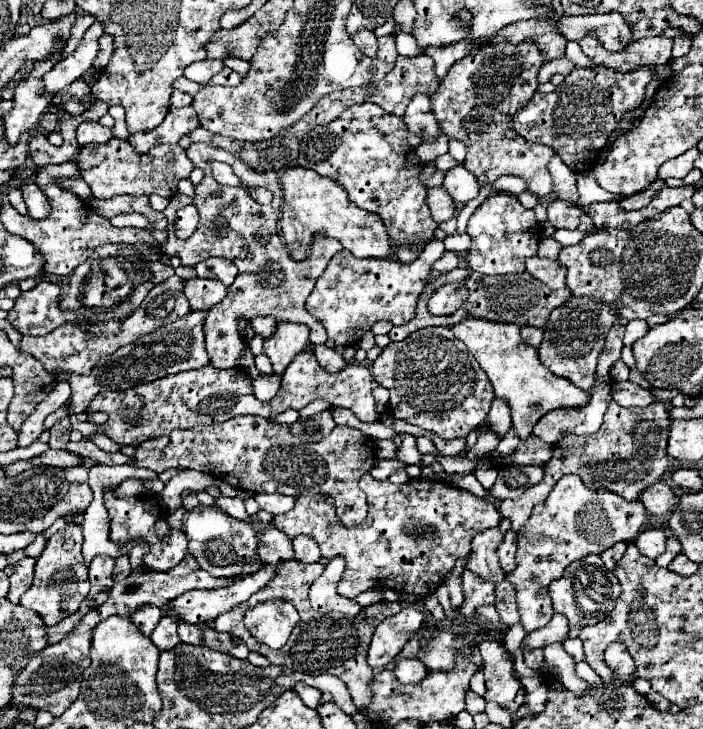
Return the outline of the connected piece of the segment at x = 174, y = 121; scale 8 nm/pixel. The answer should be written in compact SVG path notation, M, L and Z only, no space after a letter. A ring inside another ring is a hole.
M182 107L182 109L170 109L164 121L154 129L154 131L142 131L132 135L128 141L134 145L138 153L146 153L146 149L154 145L174 145L178 143L184 135L194 131L198 127L198 117L192 107Z

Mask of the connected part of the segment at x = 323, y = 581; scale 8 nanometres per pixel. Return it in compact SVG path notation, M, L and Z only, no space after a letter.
M332 557L324 569L324 573L312 583L310 587L310 603L318 613L330 613L330 611L340 611L346 615L358 615L360 605L354 599L342 597L336 593L338 581L346 569L344 557Z

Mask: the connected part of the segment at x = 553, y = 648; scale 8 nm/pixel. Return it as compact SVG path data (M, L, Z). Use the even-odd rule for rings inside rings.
M554 643L554 645L546 645L544 649L544 659L550 665L552 673L560 679L560 683L570 689L572 693L584 693L588 689L588 683L578 679L578 675L574 673L574 659L564 651L562 643Z

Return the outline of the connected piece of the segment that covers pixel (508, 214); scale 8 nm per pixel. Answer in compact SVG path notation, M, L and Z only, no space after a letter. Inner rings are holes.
M496 193L488 197L470 217L466 233L472 237L472 247L466 255L466 265L484 275L518 275L524 273L524 261L536 255L542 237L540 223L532 209L522 207L514 195Z

